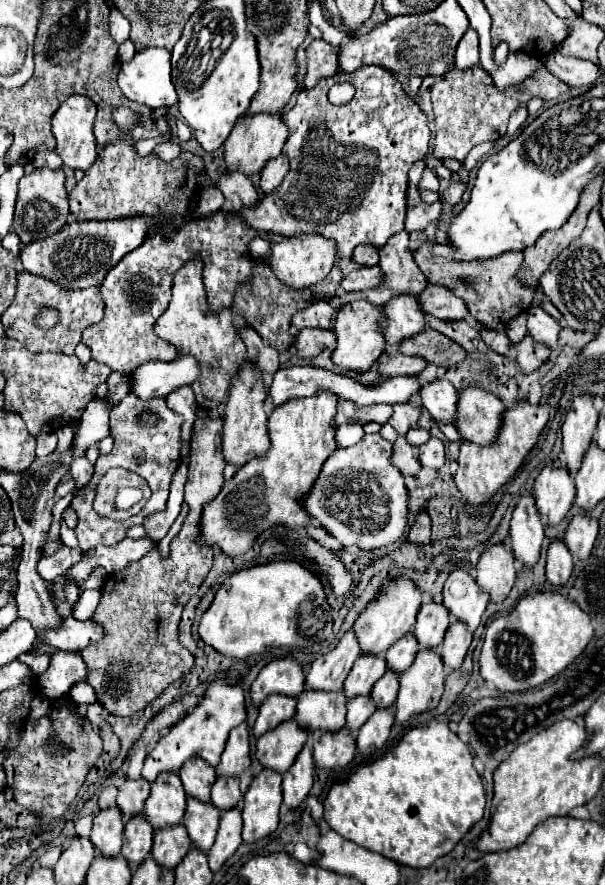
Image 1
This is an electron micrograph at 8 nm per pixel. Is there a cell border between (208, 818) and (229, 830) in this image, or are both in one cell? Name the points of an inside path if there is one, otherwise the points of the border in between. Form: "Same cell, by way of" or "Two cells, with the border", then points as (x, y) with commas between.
Two cells, with the border (206, 853), (208, 853), (208, 850), (212, 848), (214, 842), (216, 841), (221, 813)

